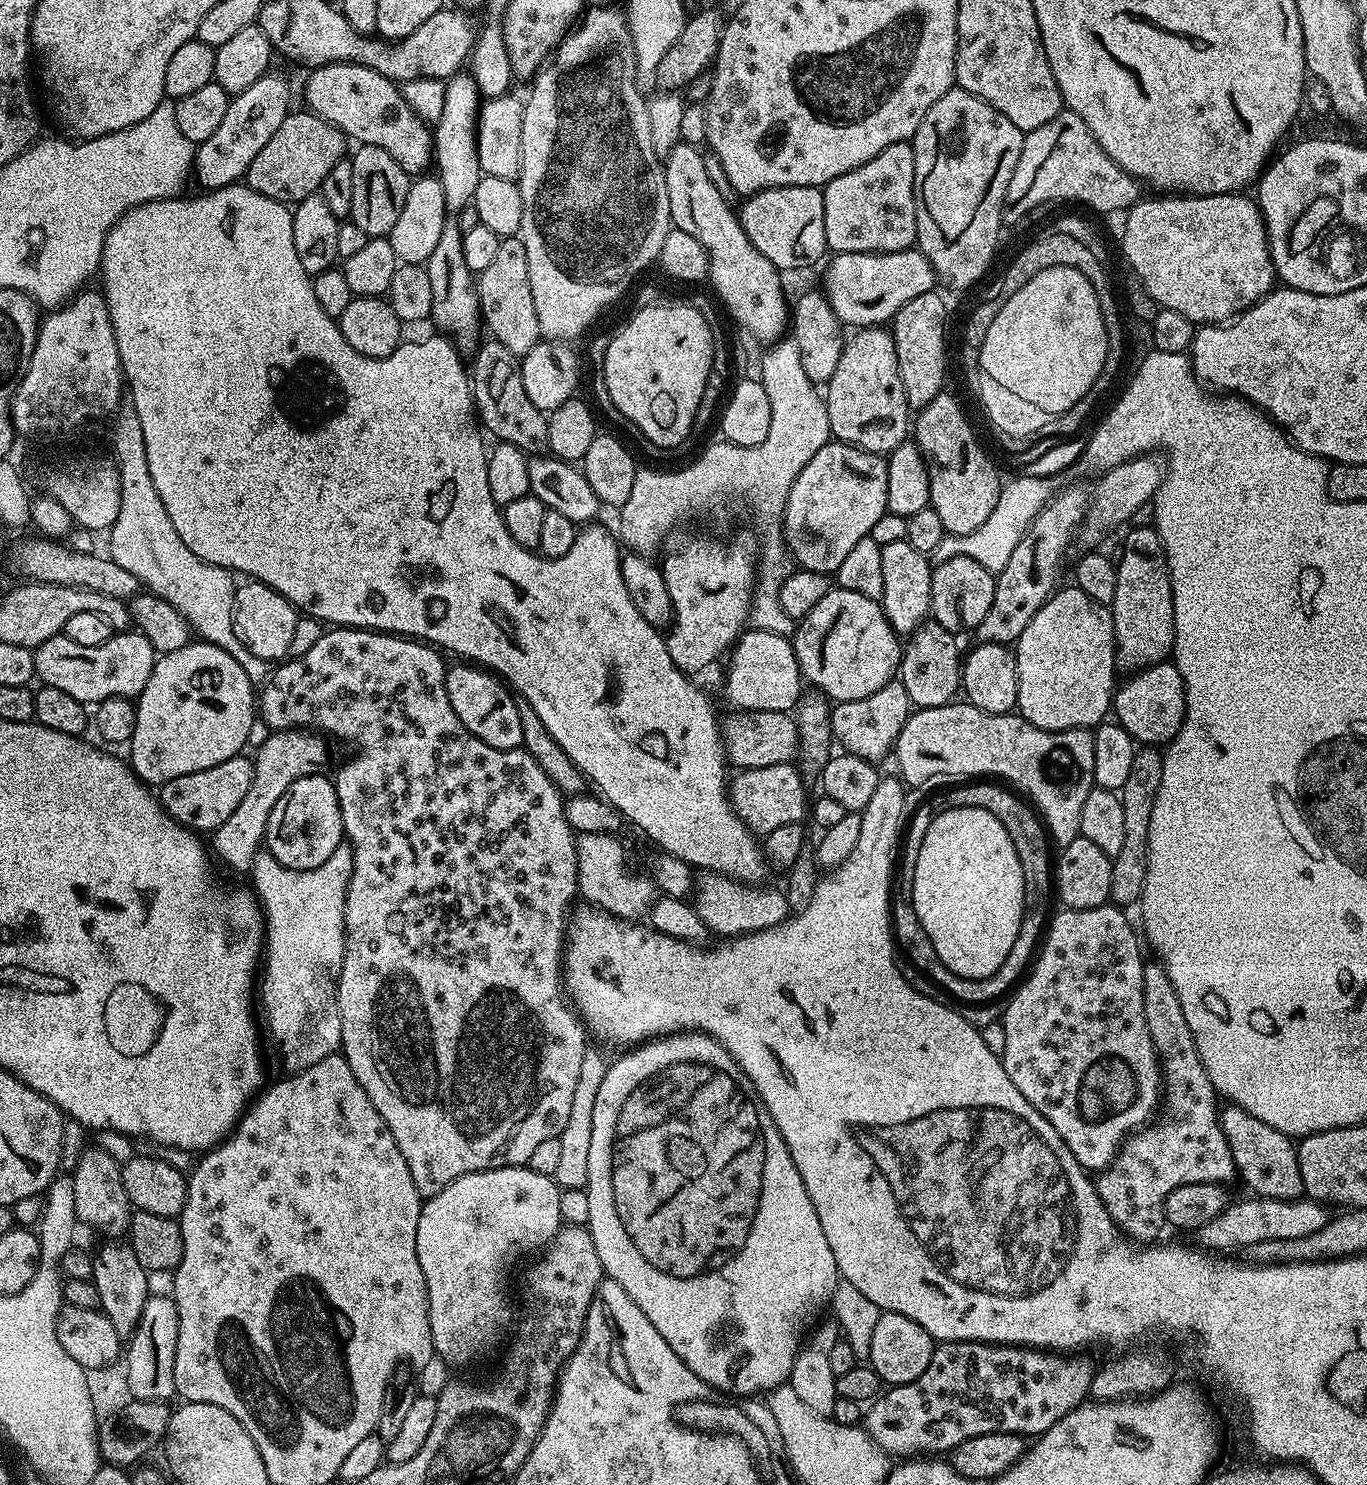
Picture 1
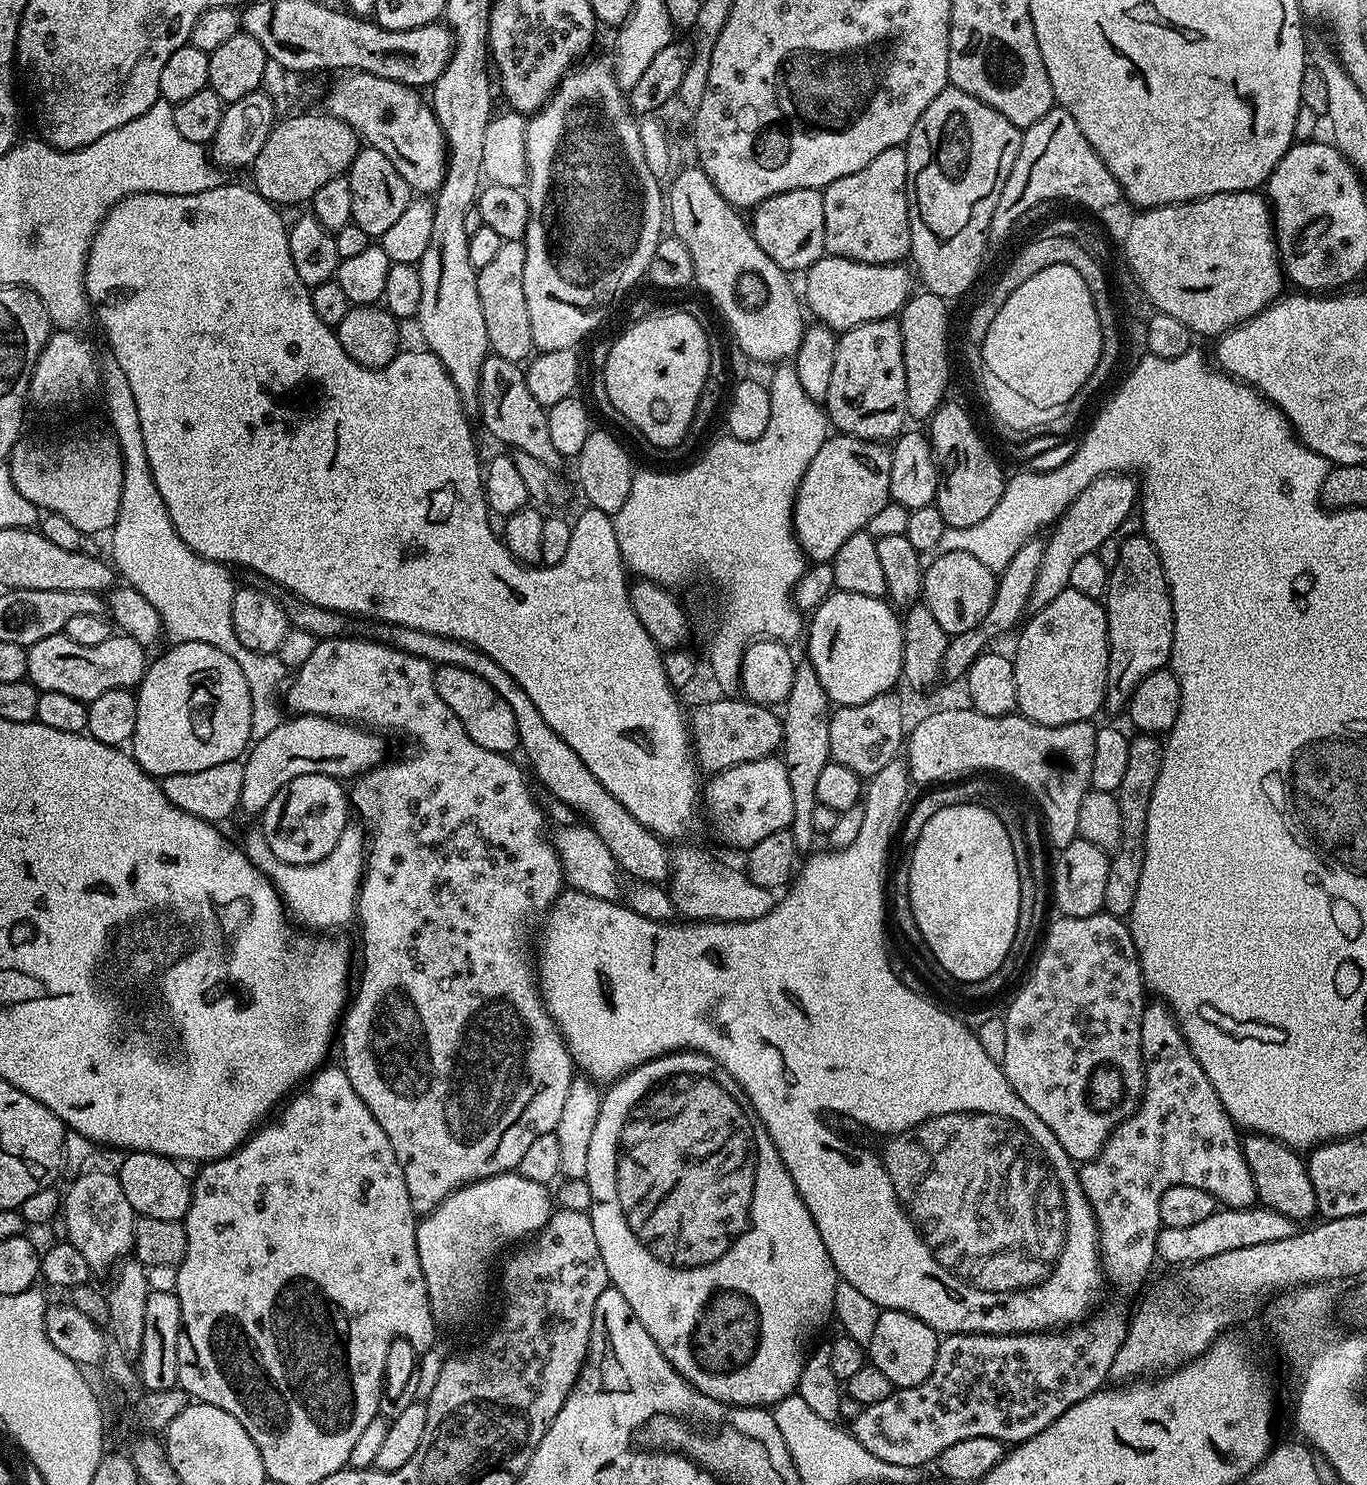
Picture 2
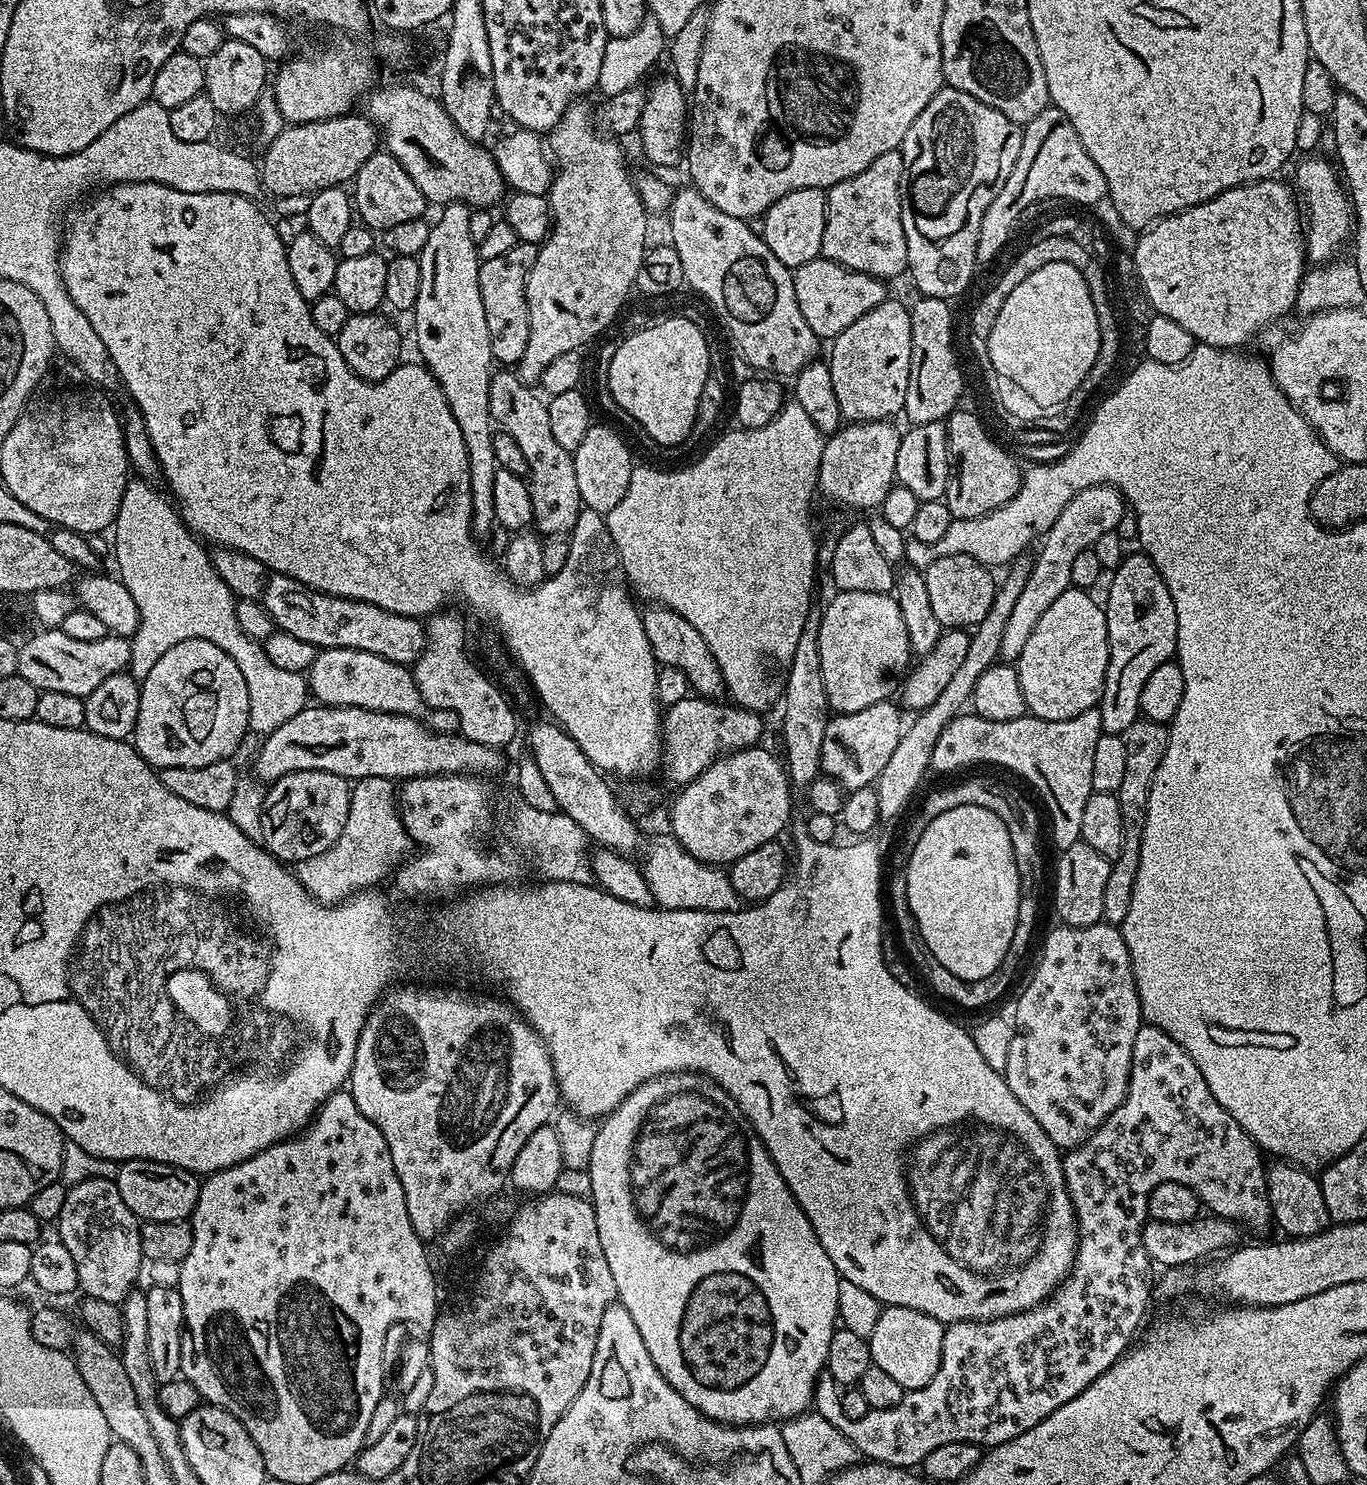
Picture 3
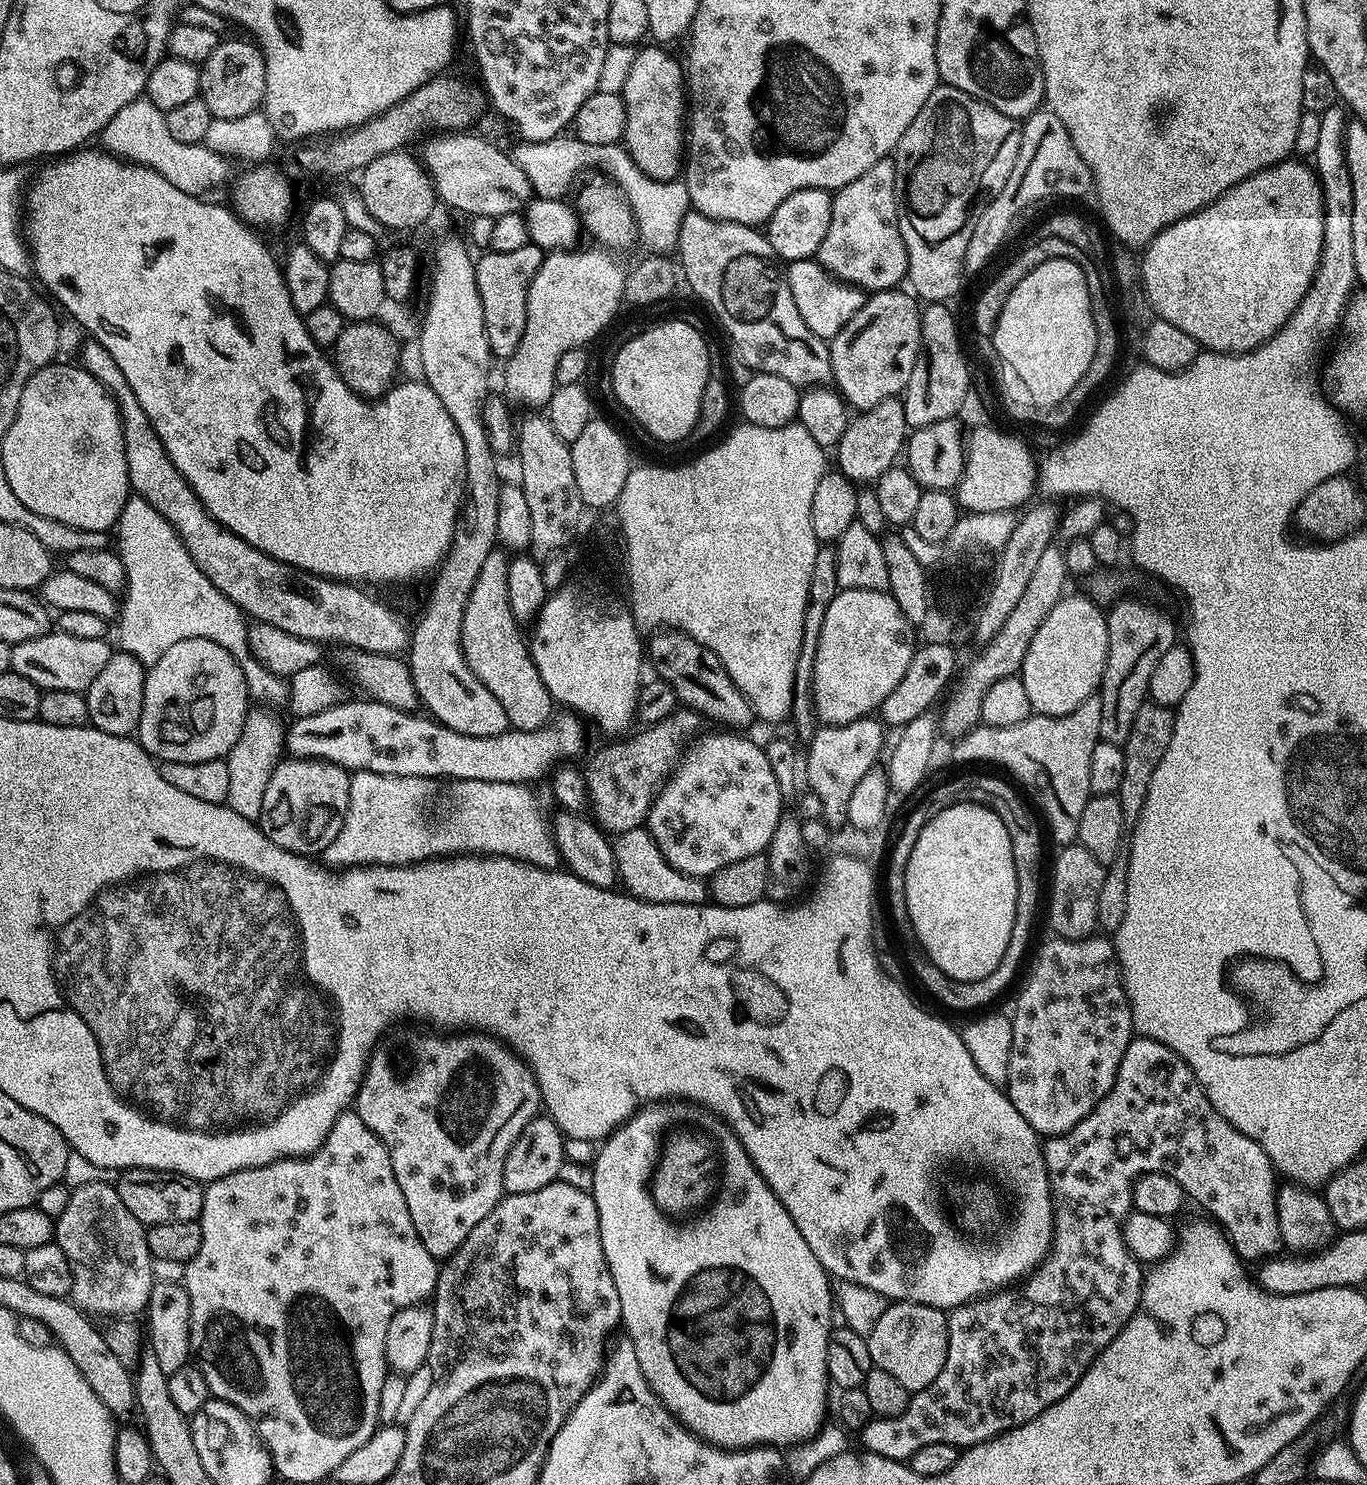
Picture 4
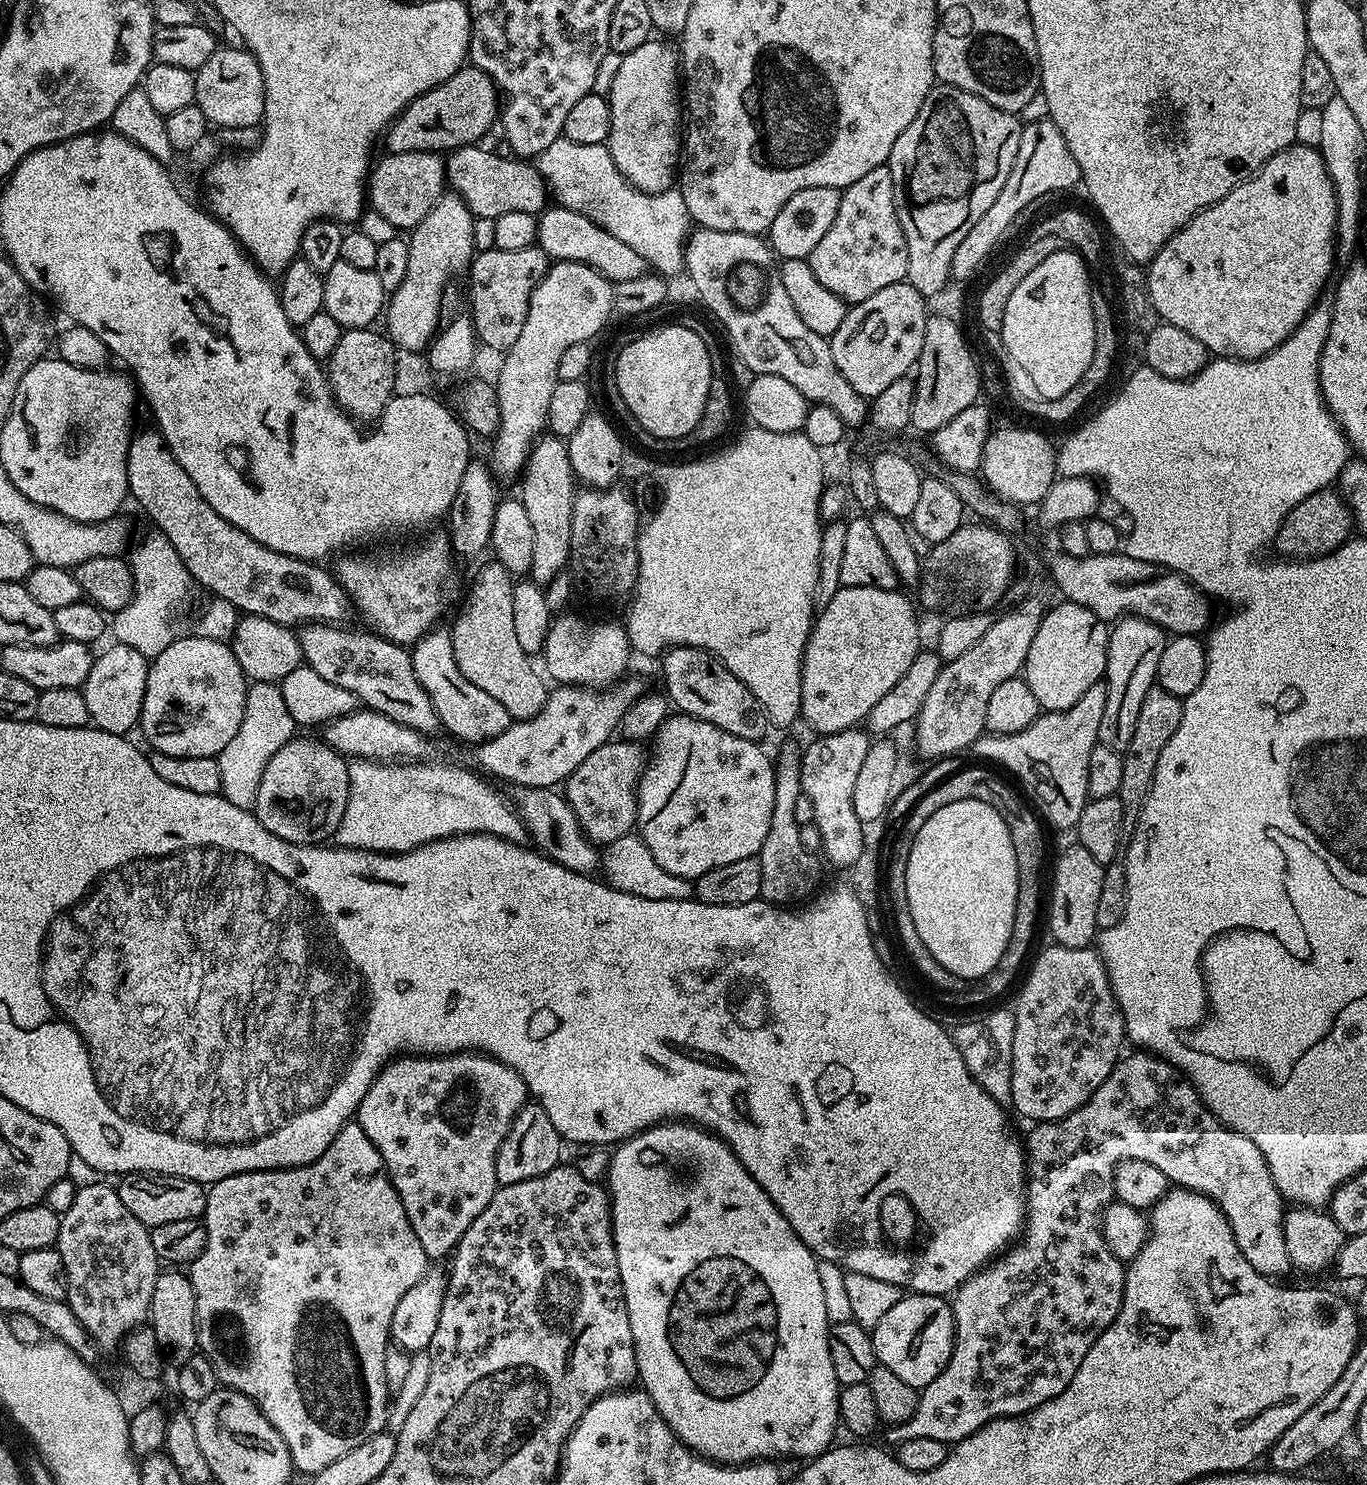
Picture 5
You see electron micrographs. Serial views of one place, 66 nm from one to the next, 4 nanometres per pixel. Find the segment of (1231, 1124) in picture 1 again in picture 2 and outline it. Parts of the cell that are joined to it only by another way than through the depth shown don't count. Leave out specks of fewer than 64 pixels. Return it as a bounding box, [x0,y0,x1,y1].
[1242,1132,1317,1222]

